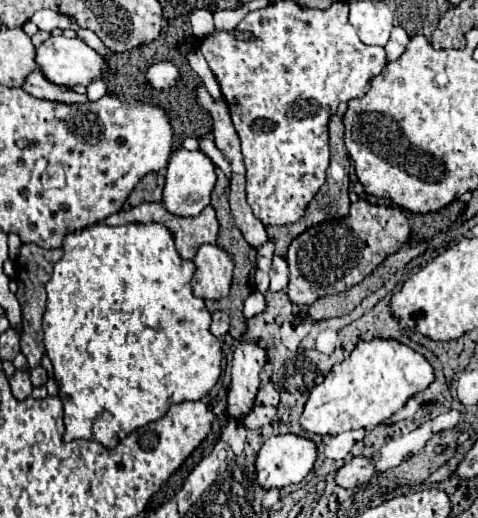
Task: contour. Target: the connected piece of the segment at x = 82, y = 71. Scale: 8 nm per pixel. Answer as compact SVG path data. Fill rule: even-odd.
M52 36L42 46L38 46L36 48L36 62L38 62L40 72L50 82L62 84L62 86L68 86L68 88L74 88L78 84L88 86L94 80L100 80L110 72L110 64L102 54L92 50L88 44L84 44L78 38L64 38L64 36L56 36L56 38Z

